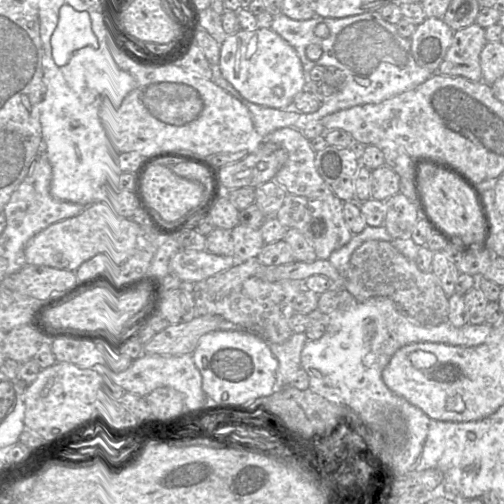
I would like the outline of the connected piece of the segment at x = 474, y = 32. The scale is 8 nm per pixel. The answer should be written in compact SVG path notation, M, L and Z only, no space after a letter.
M474 23L455 31L451 46L437 73L480 81L482 79L480 53L486 43L485 28L478 24Z

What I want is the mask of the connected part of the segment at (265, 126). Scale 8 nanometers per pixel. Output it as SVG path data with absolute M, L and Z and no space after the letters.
M377 10L344 18L324 18L314 16L311 19L296 20L284 14L273 16L270 29L286 40L297 52L306 73L315 66L333 66L343 73L341 89L323 101L321 107L313 113L284 111L251 103L245 99L244 105L249 109L254 129L260 137L281 128L303 129L310 122L320 122L325 116L358 105L379 103L388 98L409 91L428 80L434 73L419 66L411 53L409 38L400 36L396 25L385 21Z

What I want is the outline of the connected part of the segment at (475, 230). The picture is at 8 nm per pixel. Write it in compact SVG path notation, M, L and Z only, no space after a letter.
M422 165L417 173L416 188L424 212L448 233L476 241L488 237L486 216L476 192L464 180L431 165Z

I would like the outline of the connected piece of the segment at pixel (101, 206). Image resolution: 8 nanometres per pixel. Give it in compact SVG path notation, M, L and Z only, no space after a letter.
M95 202L73 217L55 222L37 233L25 247L26 264L45 265L75 271L83 262L104 253L117 264L127 260L143 237L143 227L131 218L125 218L105 202Z

